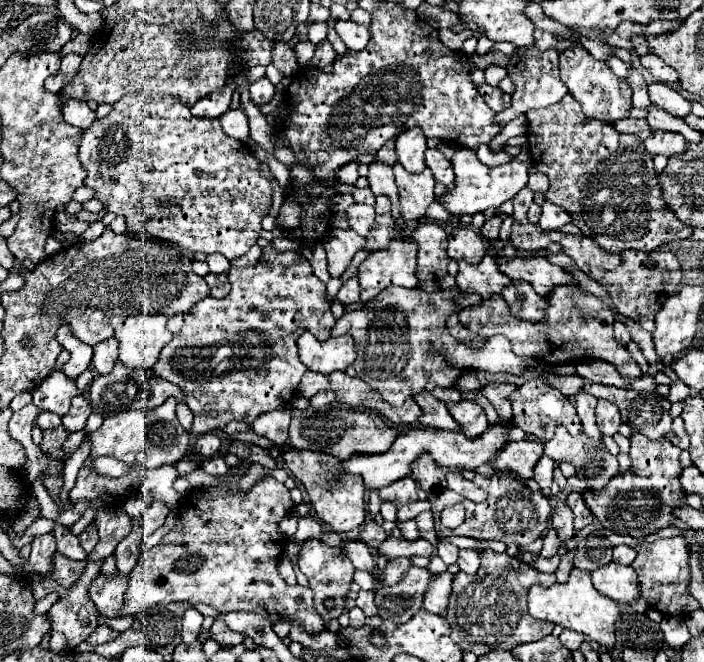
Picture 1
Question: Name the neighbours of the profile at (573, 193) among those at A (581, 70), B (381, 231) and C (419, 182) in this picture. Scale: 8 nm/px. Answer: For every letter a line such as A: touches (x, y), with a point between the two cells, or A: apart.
A: touches (584, 112)
B: apart
C: apart

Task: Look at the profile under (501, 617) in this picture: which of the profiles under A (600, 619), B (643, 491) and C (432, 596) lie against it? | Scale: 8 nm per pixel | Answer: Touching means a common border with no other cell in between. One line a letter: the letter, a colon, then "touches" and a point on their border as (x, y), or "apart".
A: touches (534, 616)
B: apart
C: touches (449, 595)

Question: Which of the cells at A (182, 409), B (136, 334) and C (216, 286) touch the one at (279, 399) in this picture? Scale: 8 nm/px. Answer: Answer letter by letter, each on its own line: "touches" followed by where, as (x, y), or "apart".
A: touches (192, 413)
B: touches (160, 351)
C: touches (228, 292)

